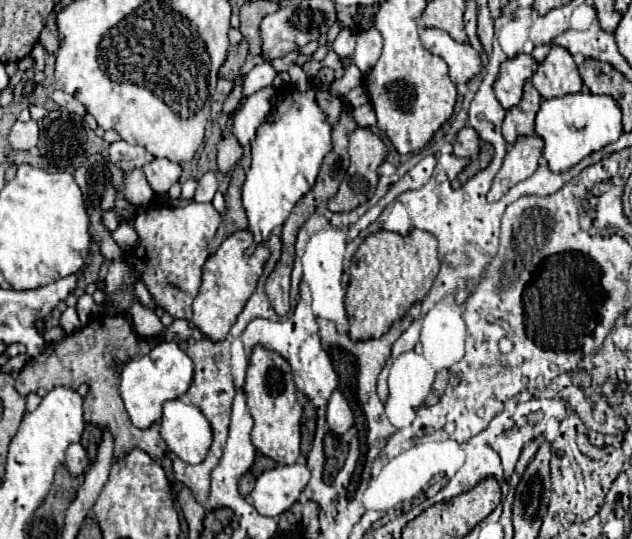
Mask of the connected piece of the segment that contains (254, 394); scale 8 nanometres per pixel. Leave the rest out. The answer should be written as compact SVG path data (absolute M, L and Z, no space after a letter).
M257 344L249 358L249 368L245 376L245 396L249 412L255 420L251 430L251 440L255 448L273 458L277 464L295 464L299 458L301 442L301 404L297 402L297 388L293 384L293 372L289 362L273 350Z

